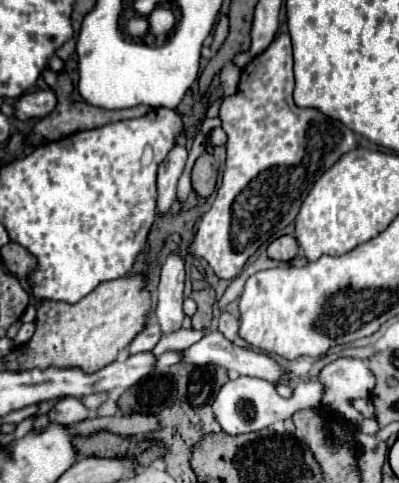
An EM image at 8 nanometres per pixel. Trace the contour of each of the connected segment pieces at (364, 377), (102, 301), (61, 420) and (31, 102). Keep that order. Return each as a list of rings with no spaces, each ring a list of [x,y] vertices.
[[[338,358],[322,368],[318,380],[324,386],[322,408],[342,410],[354,398],[368,398],[374,386],[368,364],[360,358]]]
[[[140,274],[102,282],[96,290],[92,290],[92,294],[76,304],[42,302],[38,306],[36,332],[32,340],[24,346],[16,346],[2,358],[2,363],[6,363],[6,370],[10,372],[24,372],[32,368],[46,370],[50,366],[58,366],[80,368],[82,372],[92,374],[118,358],[128,342],[132,342],[132,338],[144,328],[150,310],[152,298],[144,290],[144,278]]]
[[[60,398],[54,404],[54,408],[48,410],[48,420],[60,426],[70,426],[82,422],[84,418],[88,418],[88,410],[82,406],[78,398]]]
[[[40,90],[32,94],[24,94],[16,102],[16,118],[34,120],[48,116],[56,106],[56,94],[52,90]]]

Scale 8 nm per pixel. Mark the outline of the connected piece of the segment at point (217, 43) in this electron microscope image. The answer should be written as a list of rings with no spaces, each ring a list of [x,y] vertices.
[[[220,16],[218,22],[216,22],[216,28],[214,28],[214,42],[210,46],[212,52],[216,52],[222,46],[222,42],[226,40],[226,36],[228,36],[228,18]]]

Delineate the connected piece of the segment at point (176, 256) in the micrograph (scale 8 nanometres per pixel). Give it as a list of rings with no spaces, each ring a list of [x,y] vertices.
[[[172,252],[162,266],[160,284],[158,284],[158,300],[154,314],[164,334],[172,334],[182,328],[184,312],[182,312],[182,290],[184,290],[184,262],[180,252]]]

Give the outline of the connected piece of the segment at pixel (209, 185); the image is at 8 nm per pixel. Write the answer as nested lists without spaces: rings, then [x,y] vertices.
[[[204,152],[192,168],[192,188],[198,196],[208,198],[216,186],[216,166],[210,152]]]

